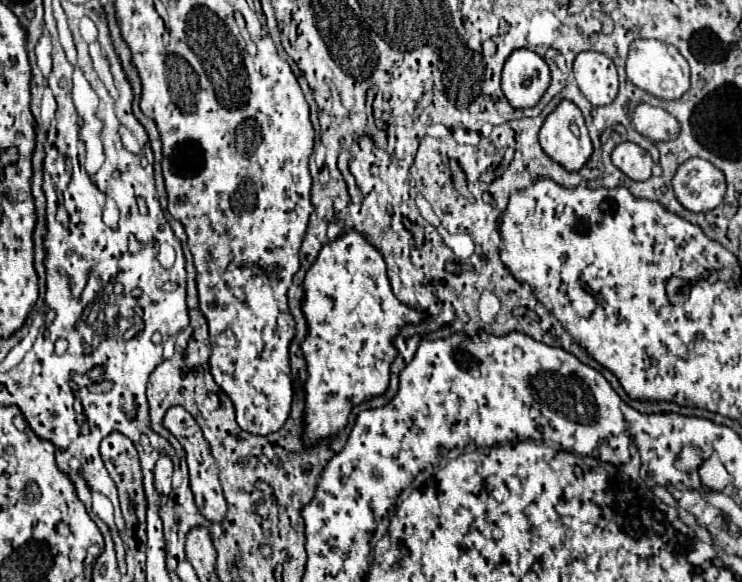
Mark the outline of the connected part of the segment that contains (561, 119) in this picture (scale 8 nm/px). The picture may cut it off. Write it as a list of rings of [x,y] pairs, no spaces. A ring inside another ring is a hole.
[[[561,100],[561,104],[547,116],[539,132],[539,142],[545,154],[569,172],[579,172],[593,154],[583,114],[569,100]],[[571,122],[577,124],[579,136],[571,132]]]

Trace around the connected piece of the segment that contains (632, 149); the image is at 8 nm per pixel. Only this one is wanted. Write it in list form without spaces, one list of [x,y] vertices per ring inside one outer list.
[[[623,142],[619,144],[613,154],[611,154],[613,164],[627,174],[631,180],[647,180],[651,176],[651,168],[653,168],[653,160],[649,156],[649,152],[645,152],[641,146],[633,144],[633,142]]]

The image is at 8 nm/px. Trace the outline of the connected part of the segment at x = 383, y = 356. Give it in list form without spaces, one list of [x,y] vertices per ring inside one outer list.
[[[349,230],[337,240],[325,244],[309,268],[303,282],[303,302],[301,310],[307,320],[307,336],[301,342],[301,350],[307,362],[307,382],[305,382],[305,426],[301,430],[303,446],[317,446],[321,440],[337,438],[339,432],[347,426],[351,408],[359,406],[365,400],[381,396],[389,388],[389,366],[397,358],[395,344],[391,340],[397,338],[405,324],[421,324],[427,314],[407,304],[399,302],[391,290],[387,278],[387,264],[381,252],[369,244],[369,240],[357,230]]]

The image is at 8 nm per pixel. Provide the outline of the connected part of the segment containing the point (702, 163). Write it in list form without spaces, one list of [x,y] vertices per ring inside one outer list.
[[[689,158],[673,176],[677,200],[691,212],[709,212],[717,208],[725,194],[725,176],[703,158]]]

